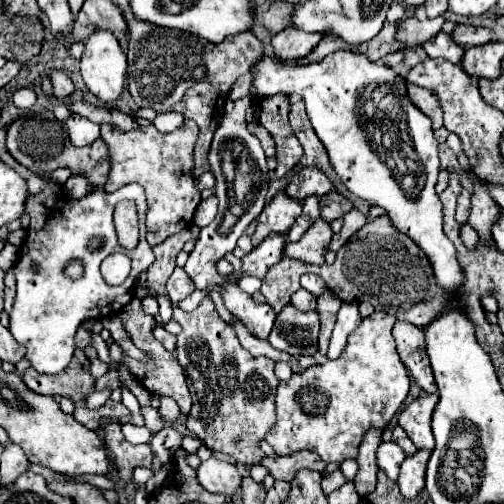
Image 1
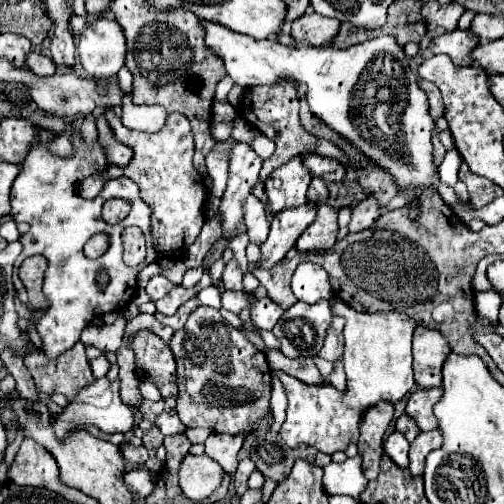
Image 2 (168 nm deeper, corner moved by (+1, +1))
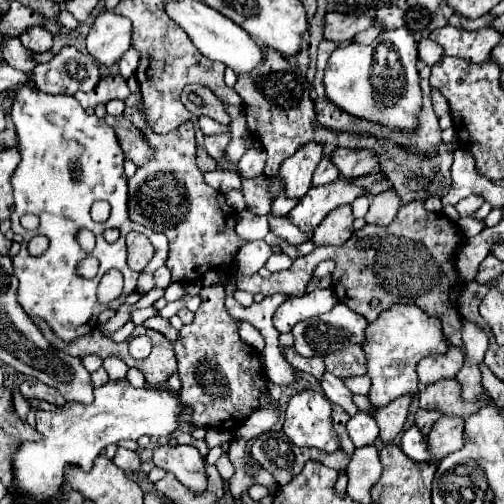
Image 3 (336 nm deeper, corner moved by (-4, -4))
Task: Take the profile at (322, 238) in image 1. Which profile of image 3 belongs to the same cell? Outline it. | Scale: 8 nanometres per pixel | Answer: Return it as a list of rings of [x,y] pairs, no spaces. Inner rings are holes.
[[[344,205],[344,207],[336,207],[332,213],[328,213],[328,217],[324,217],[324,221],[314,229],[314,237],[312,241],[320,247],[320,245],[342,245],[344,241],[348,241],[354,233],[354,215],[352,215],[352,207]]]

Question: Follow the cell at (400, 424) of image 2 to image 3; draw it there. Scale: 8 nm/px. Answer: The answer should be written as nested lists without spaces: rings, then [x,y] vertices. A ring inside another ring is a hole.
[[[418,409],[414,421],[416,421],[416,427],[418,427],[424,435],[428,435],[438,417],[442,417],[442,413],[440,413],[438,409],[436,409],[436,411],[434,411],[434,409]]]

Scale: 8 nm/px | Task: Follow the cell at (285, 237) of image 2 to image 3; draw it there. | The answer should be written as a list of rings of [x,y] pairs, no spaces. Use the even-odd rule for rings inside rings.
[[[338,177],[332,185],[312,187],[306,197],[290,211],[290,221],[302,231],[312,231],[320,225],[320,221],[336,207],[352,203],[356,197],[364,195],[364,189],[352,185],[352,179]]]

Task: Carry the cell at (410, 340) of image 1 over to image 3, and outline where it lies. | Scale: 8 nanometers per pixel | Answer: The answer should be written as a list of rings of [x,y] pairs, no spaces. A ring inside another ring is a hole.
[[[450,345],[448,353],[430,355],[418,363],[418,379],[422,385],[430,385],[430,383],[436,383],[440,379],[454,377],[460,371],[462,363],[464,363],[462,351],[454,345]]]

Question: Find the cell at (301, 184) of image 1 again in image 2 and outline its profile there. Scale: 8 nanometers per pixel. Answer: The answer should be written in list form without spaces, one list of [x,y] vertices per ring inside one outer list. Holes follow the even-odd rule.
[[[307,156],[303,166],[311,172],[311,176],[319,176],[325,182],[341,182],[345,176],[345,166],[341,162],[323,156]]]

